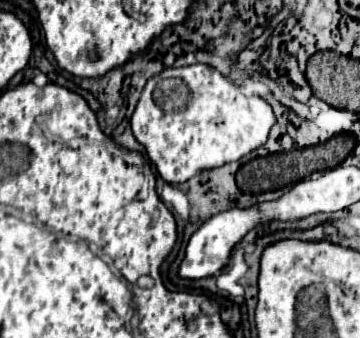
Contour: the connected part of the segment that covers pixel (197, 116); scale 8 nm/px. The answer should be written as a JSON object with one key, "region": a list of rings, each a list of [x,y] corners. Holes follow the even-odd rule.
{"region":[[[201,63],[179,69],[163,69],[159,75],[151,77],[131,117],[135,139],[145,147],[147,157],[157,167],[161,179],[171,185],[185,183],[199,171],[239,161],[257,147],[263,147],[273,125],[275,115],[265,99],[257,95],[245,97],[217,69]],[[161,83],[173,83],[169,91],[173,91],[173,95],[181,95],[181,103],[189,103],[189,95],[193,93],[189,107],[177,113],[161,111],[161,103],[151,97],[151,93],[157,91]]]}

